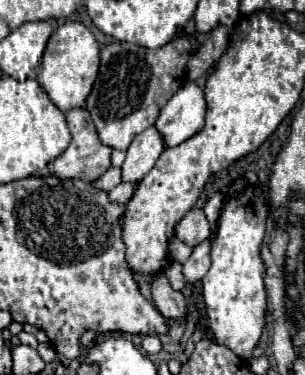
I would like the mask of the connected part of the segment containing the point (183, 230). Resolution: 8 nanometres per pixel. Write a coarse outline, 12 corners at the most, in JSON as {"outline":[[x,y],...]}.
{"outline":[[192,208],[176,226],[188,246],[206,242],[212,228],[202,208]]}

